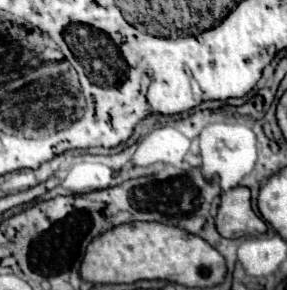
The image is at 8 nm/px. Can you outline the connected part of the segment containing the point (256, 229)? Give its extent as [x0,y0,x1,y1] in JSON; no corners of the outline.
[216,187,266,239]

